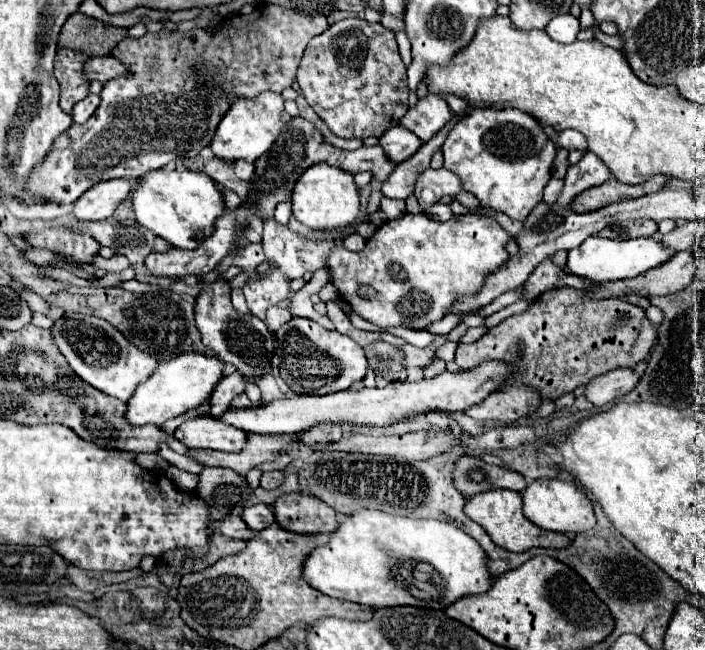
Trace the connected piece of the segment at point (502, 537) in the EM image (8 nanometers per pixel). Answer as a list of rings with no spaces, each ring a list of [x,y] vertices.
[[[487,490],[481,494],[475,494],[467,500],[463,512],[475,520],[479,526],[485,528],[485,532],[491,536],[491,540],[509,550],[509,552],[523,552],[533,546],[543,546],[543,548],[567,548],[571,544],[571,538],[567,534],[559,532],[549,532],[541,530],[539,526],[531,524],[523,512],[521,512],[521,494],[513,490]]]

